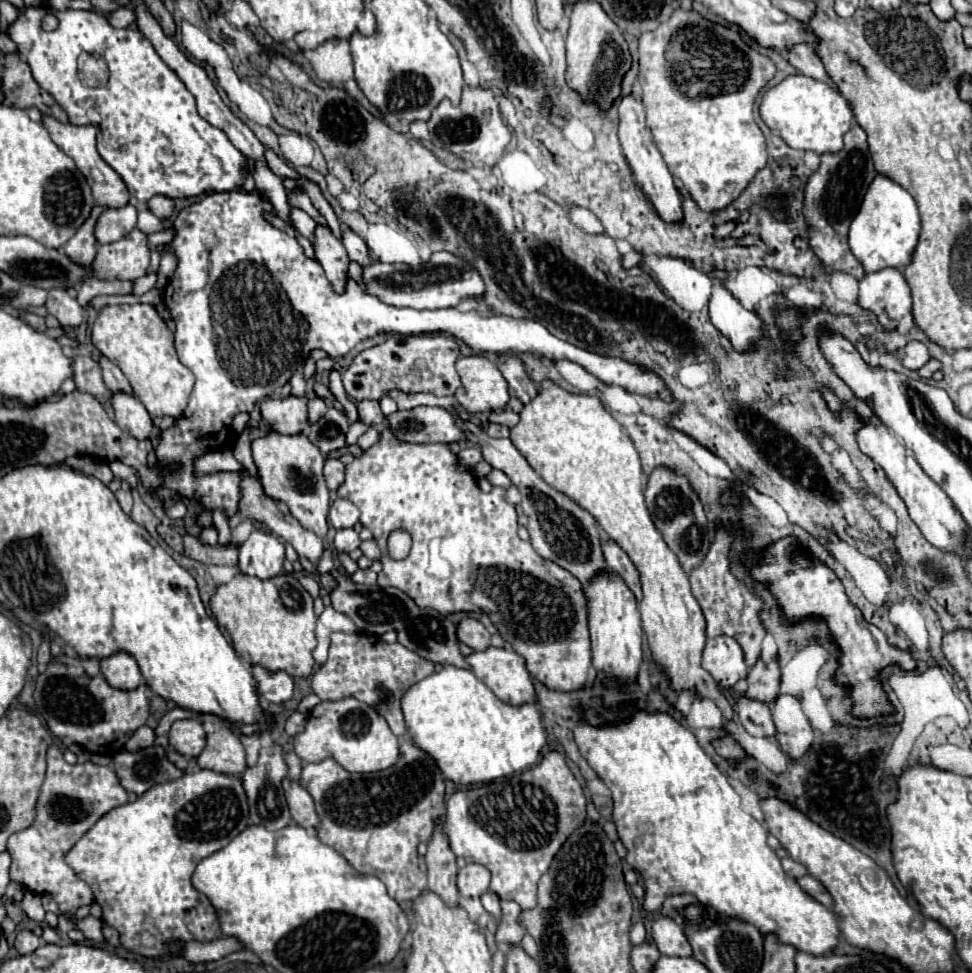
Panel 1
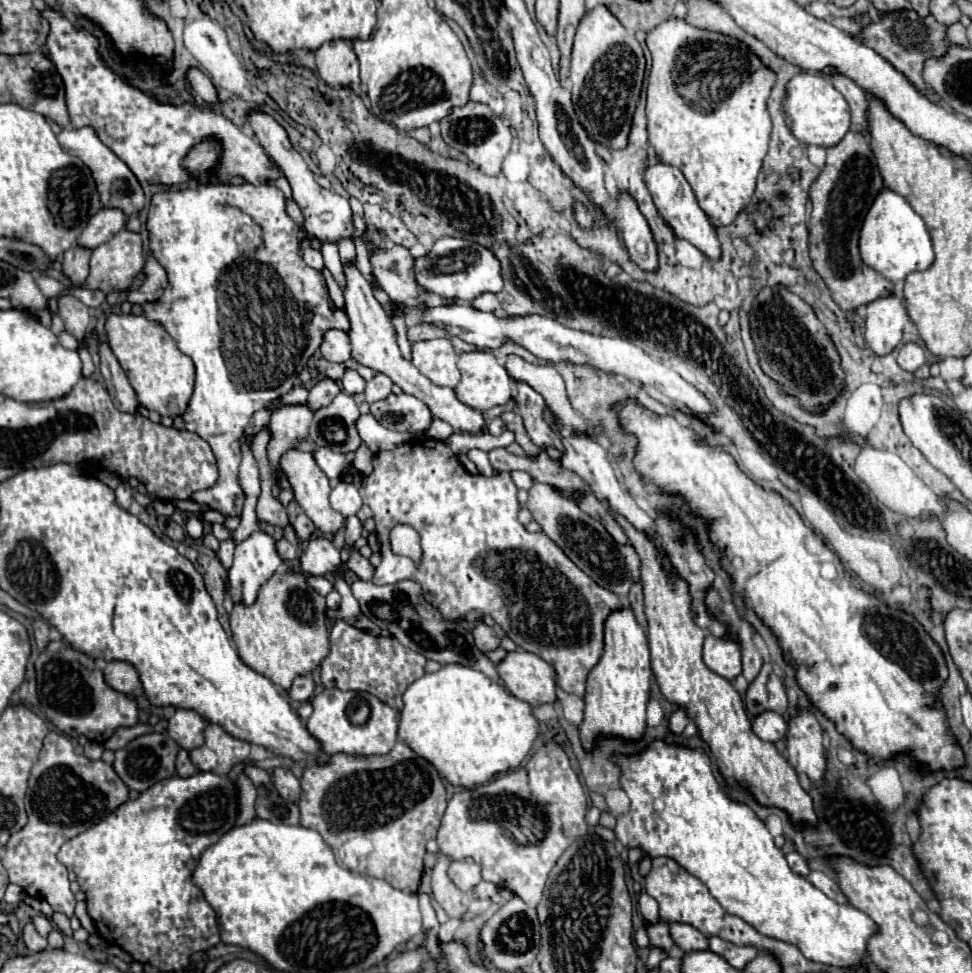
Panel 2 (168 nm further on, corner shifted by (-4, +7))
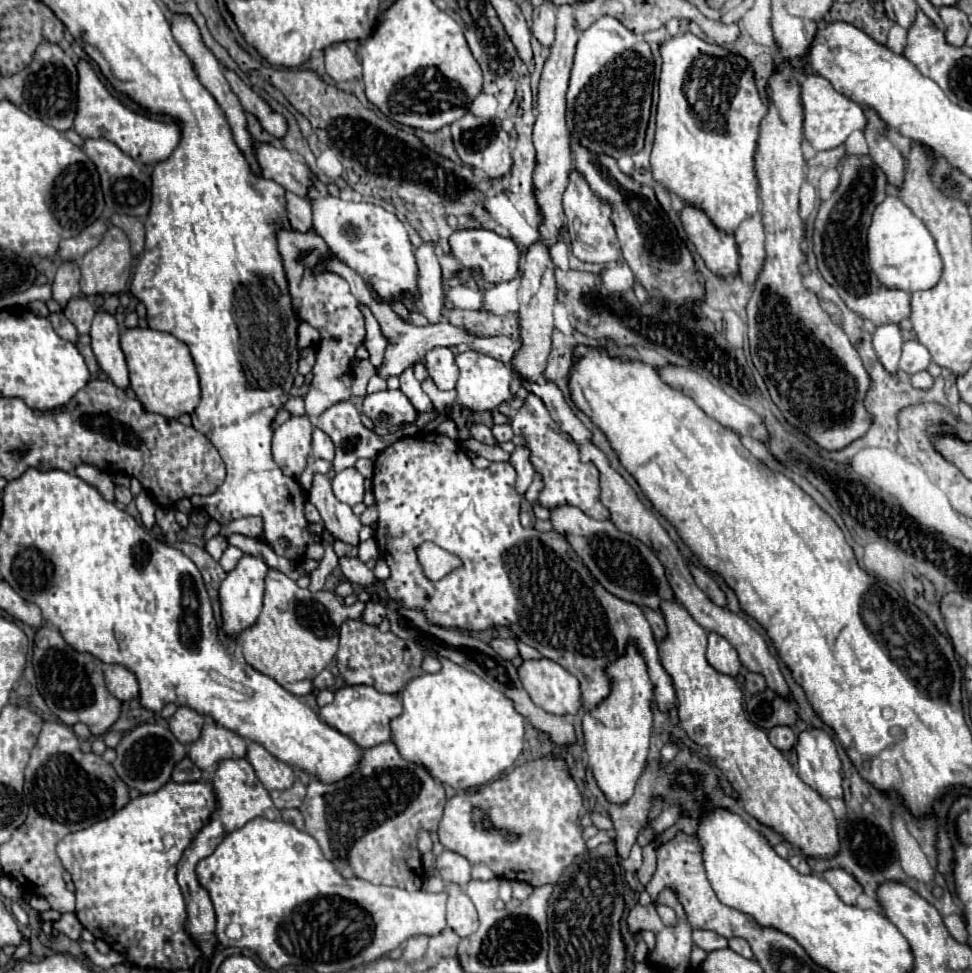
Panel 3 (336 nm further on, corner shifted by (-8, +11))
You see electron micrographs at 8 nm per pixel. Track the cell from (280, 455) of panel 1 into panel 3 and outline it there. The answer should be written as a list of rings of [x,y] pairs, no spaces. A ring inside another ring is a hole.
[[[313,474],[313,486],[309,490],[309,502],[315,504],[315,508],[321,514],[325,530],[335,536],[337,540],[349,542],[349,544],[359,544],[359,530],[361,522],[359,518],[351,512],[351,506],[341,504],[333,492],[331,492],[331,482],[325,474]]]

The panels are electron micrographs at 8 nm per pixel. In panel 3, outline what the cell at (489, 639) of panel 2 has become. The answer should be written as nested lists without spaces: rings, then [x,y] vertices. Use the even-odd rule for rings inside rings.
[[[493,638],[489,642],[489,646],[505,660],[511,660],[515,658],[519,652],[517,652],[517,646],[515,646],[515,638]]]

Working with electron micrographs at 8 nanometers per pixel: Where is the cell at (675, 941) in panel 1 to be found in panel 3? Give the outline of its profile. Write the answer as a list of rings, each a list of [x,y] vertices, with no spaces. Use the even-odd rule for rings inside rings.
[[[693,930],[693,942],[699,948],[703,948],[705,952],[727,948],[727,938],[719,936],[717,932],[711,932],[711,930]]]

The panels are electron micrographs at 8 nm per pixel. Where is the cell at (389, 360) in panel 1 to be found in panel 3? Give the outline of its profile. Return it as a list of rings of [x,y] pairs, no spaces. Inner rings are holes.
[[[433,348],[429,352],[429,376],[439,390],[453,390],[459,380],[459,368],[449,348]]]

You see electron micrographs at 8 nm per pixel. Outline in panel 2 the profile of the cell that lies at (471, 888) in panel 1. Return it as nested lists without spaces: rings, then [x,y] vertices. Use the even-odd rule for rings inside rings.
[[[453,860],[449,866],[449,878],[453,880],[453,884],[463,890],[469,892],[473,890],[473,886],[477,886],[481,882],[481,866],[477,862],[469,862],[469,860]]]

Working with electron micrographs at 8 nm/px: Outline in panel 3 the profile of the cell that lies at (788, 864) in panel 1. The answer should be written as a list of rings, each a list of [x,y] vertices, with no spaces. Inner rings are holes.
[[[793,854],[793,856],[789,856],[789,862],[791,862],[791,866],[793,866],[797,872],[801,872],[801,874],[811,874],[811,866],[807,864],[807,858],[805,858],[805,856]]]

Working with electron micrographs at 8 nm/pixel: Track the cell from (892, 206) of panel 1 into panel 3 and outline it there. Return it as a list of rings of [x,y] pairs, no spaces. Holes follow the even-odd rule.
[[[889,194],[873,212],[873,222],[869,226],[867,238],[869,264],[881,284],[887,288],[897,288],[905,292],[927,290],[939,282],[941,276],[941,256],[937,252],[935,240],[927,226],[893,194]]]

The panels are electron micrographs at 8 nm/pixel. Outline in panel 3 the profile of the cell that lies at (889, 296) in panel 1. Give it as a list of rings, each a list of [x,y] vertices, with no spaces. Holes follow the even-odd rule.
[[[883,324],[875,328],[873,334],[873,348],[877,352],[879,362],[889,372],[897,372],[897,364],[901,358],[901,346],[903,346],[903,334],[899,324]]]

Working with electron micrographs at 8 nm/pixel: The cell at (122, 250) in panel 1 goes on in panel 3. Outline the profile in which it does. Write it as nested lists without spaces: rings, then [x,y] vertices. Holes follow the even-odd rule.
[[[111,226],[103,238],[103,242],[89,250],[83,260],[81,260],[81,292],[85,296],[93,296],[93,294],[121,294],[127,286],[127,280],[131,276],[131,248],[129,248],[129,238],[127,234],[117,228]]]

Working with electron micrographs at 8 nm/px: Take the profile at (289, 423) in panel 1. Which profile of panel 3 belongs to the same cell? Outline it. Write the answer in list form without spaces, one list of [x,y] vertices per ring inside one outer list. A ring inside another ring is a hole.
[[[291,416],[273,432],[273,460],[285,476],[299,480],[311,452],[311,420],[307,416]]]

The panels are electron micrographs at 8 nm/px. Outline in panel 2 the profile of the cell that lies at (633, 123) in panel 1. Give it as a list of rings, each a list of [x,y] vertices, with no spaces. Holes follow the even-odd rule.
[[[653,164],[645,170],[645,182],[653,194],[653,202],[663,216],[663,220],[669,224],[669,228],[675,232],[675,236],[691,242],[695,248],[699,248],[707,258],[719,258],[721,256],[721,242],[717,238],[715,226],[711,224],[709,216],[699,208],[697,198],[693,190],[689,188],[689,182],[681,174],[679,168],[667,166],[667,164]]]

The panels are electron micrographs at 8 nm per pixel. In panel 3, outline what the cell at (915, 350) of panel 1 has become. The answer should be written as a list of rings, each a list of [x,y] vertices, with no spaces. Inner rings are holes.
[[[909,340],[903,344],[899,370],[907,372],[907,374],[915,374],[915,372],[927,370],[929,364],[931,364],[931,354],[923,344],[919,344],[917,340]]]

